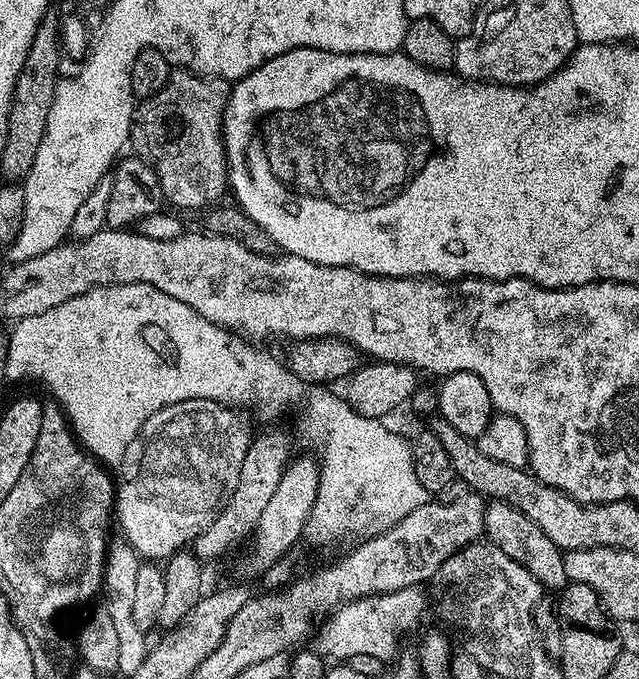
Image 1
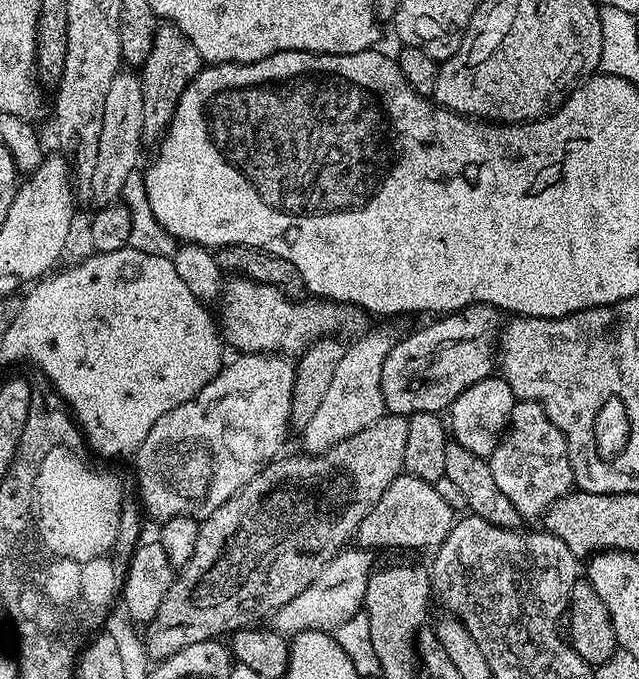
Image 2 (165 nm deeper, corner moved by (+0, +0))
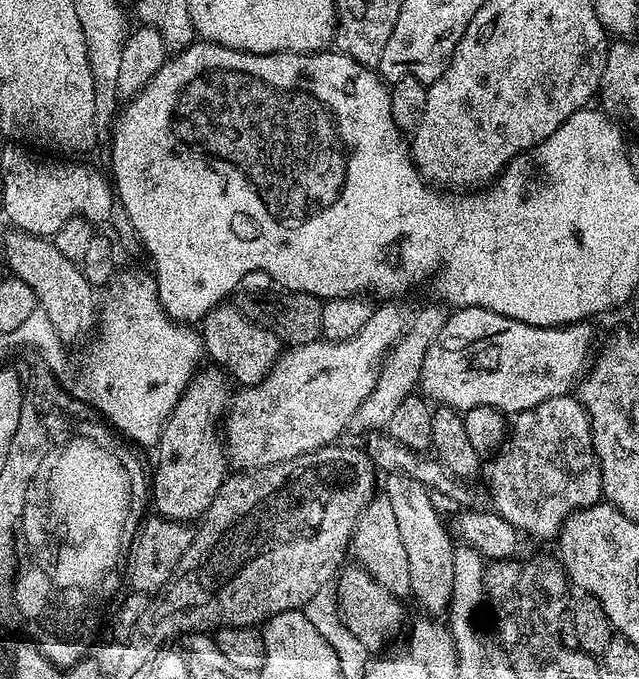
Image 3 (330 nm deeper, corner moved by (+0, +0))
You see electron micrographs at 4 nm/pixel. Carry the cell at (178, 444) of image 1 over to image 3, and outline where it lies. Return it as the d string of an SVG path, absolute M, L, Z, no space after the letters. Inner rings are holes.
M384 302L373 307L370 322L349 340L318 339L312 344L297 344L278 357L276 363L256 384L239 389L240 393L231 397L226 409L228 436L226 432L226 455L231 467L236 470L265 468L278 462L298 458L307 452L335 444L344 431L349 431L354 414L362 402L376 388L380 369L391 353L392 347L404 337L410 324L410 316L404 313L400 302Z

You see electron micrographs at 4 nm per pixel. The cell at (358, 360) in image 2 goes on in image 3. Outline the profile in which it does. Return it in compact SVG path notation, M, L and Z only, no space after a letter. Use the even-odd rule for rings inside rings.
M435 303L424 307L417 316L411 319L410 330L405 331L404 337L392 347L390 355L380 369L380 377L375 390L368 395L366 402L362 402L362 406L358 406L354 414L351 422L353 429L361 428L364 434L371 433L373 430L387 429L395 408L407 396L417 391L422 362L426 362L426 350L434 342L434 338L438 338L438 332L442 330L442 326L450 315L449 309L443 303Z

